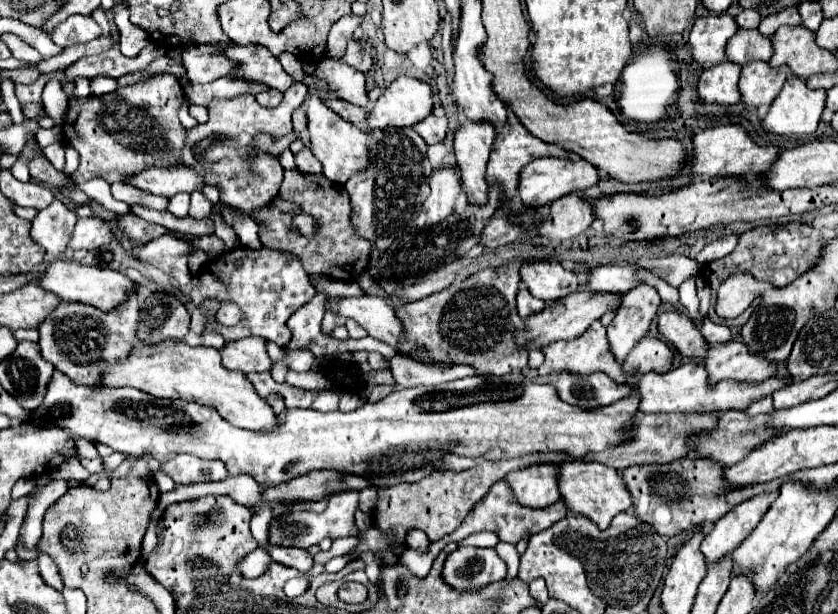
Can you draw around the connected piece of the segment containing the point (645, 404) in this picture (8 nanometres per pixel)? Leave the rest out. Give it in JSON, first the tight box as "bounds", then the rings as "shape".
{"bounds":[634,363,790,413],"shape":[[[686,363],[680,365],[666,375],[660,375],[656,371],[644,373],[638,377],[634,389],[640,393],[640,405],[638,409],[642,413],[708,413],[708,411],[728,411],[728,409],[746,409],[754,399],[760,399],[768,393],[774,393],[776,389],[782,389],[790,383],[790,379],[766,379],[756,385],[742,385],[736,381],[722,381],[714,389],[708,389],[708,373],[702,365]]]}

